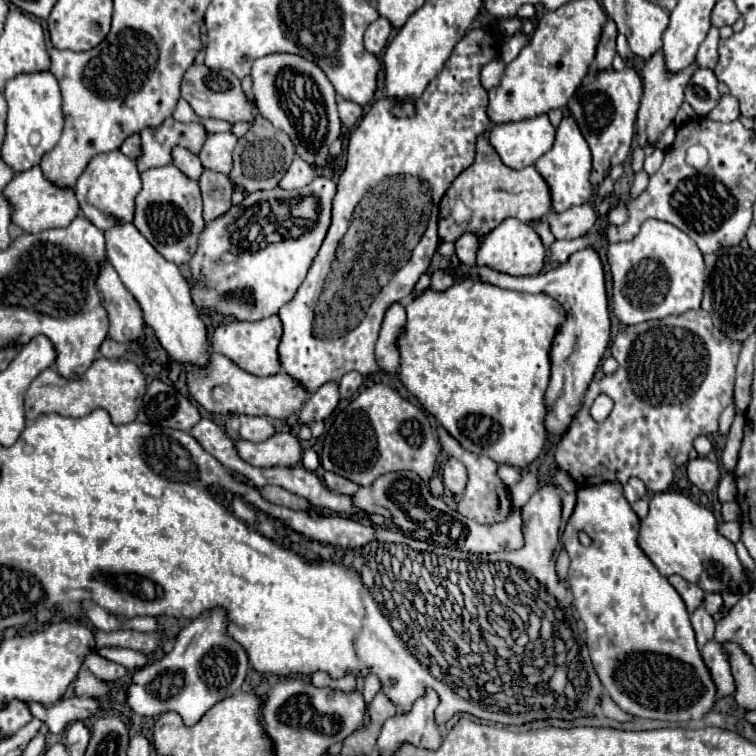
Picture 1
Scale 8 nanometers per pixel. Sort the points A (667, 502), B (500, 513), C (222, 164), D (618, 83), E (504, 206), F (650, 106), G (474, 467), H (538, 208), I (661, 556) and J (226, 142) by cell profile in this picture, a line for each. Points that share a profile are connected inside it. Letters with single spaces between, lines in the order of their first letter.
A I
B G
C J
D
E H
F

